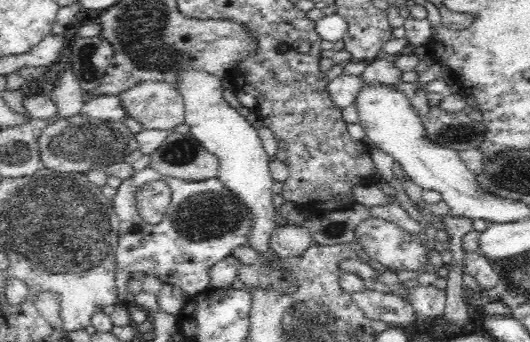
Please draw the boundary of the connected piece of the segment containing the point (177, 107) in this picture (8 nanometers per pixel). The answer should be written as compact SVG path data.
M144 80L116 94L121 108L142 125L143 130L160 130L172 133L179 124L185 123L183 97L173 83L164 80Z

